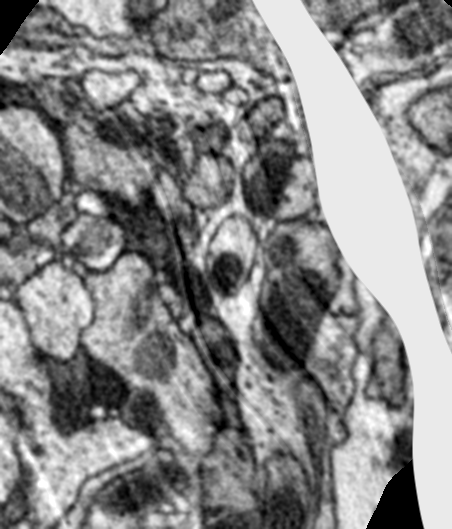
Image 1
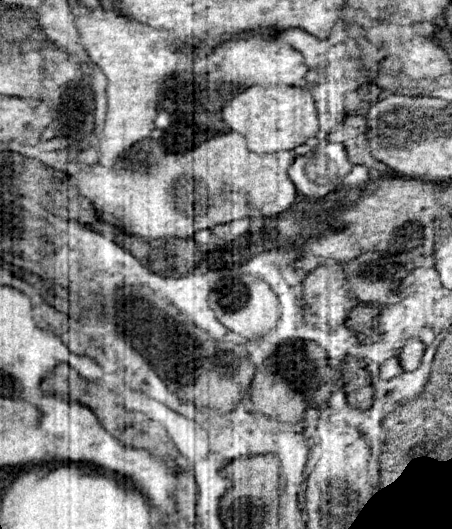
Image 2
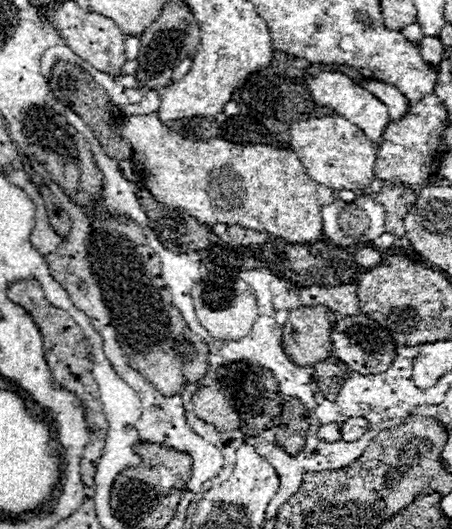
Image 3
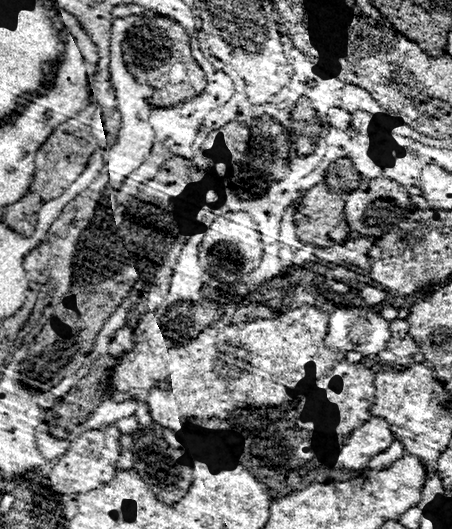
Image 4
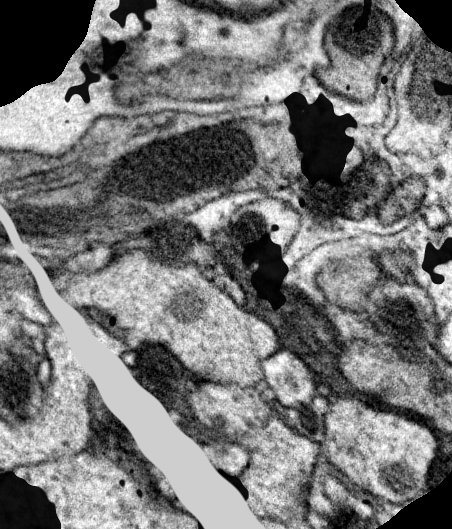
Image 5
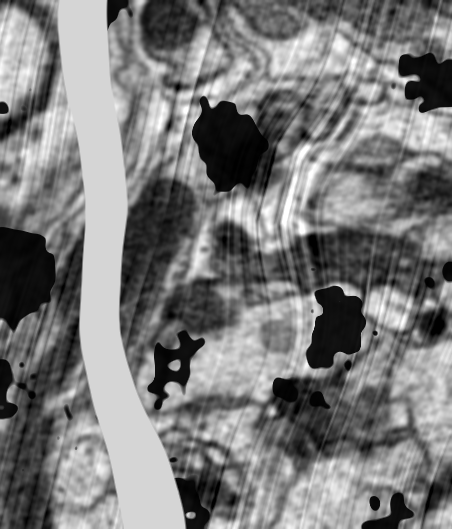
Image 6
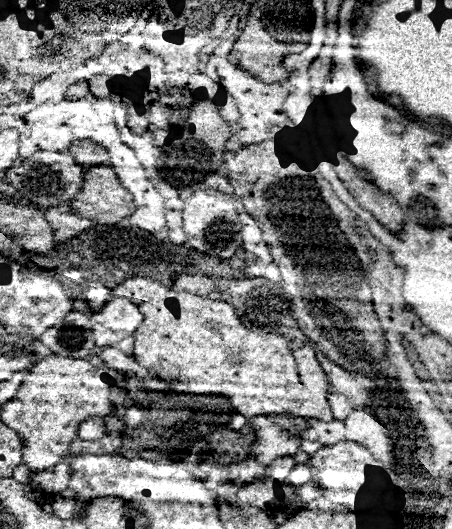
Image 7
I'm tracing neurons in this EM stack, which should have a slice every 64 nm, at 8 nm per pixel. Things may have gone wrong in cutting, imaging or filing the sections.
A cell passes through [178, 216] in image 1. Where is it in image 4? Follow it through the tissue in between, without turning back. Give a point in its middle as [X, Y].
[354, 253]

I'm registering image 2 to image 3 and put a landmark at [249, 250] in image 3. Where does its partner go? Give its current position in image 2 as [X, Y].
[241, 242]

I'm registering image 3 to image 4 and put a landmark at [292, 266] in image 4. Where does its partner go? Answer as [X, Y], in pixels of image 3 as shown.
[286, 285]

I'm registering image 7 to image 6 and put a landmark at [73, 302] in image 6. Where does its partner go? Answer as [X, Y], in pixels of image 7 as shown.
[346, 292]

